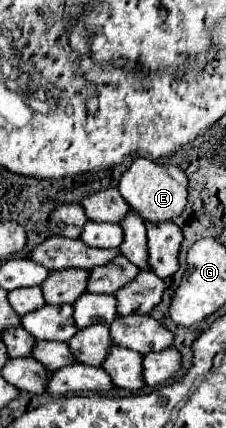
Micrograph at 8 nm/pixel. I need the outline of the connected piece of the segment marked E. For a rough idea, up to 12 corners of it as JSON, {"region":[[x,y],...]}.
{"region":[[140,157],[118,189],[144,221],[182,215],[188,179],[178,165]]}

